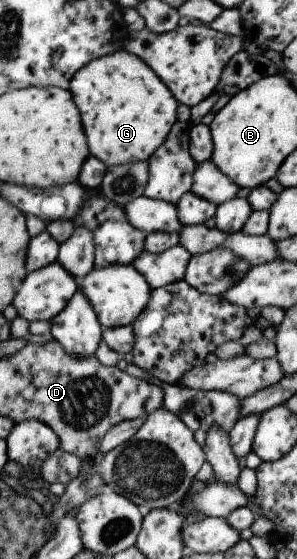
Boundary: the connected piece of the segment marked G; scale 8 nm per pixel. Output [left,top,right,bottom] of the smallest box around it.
[68,48,178,167]

